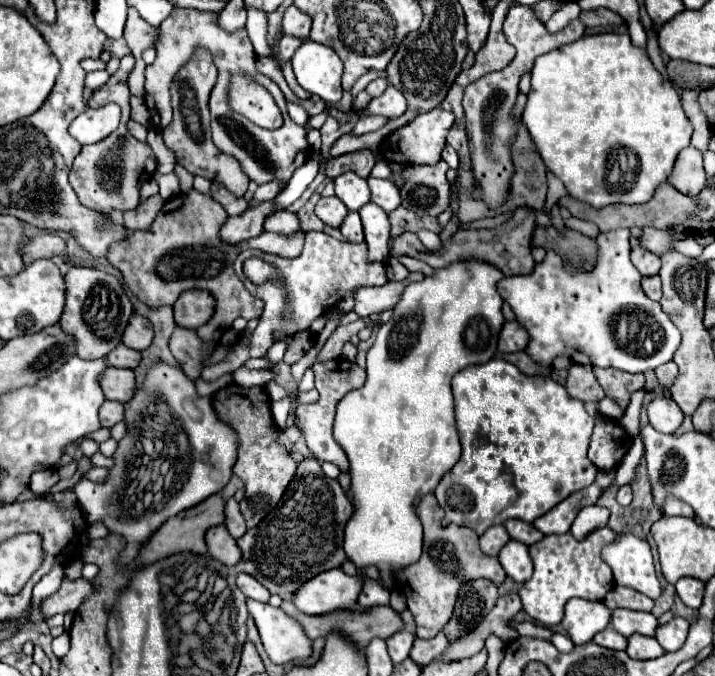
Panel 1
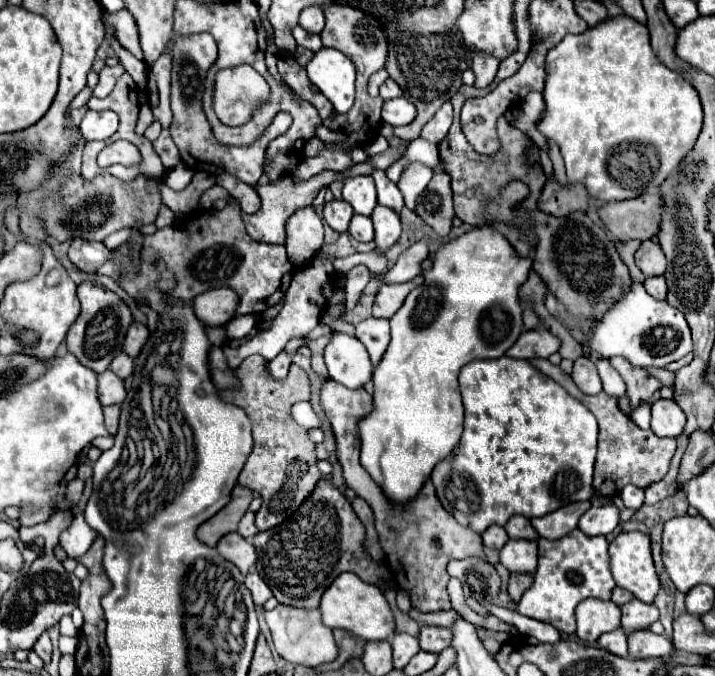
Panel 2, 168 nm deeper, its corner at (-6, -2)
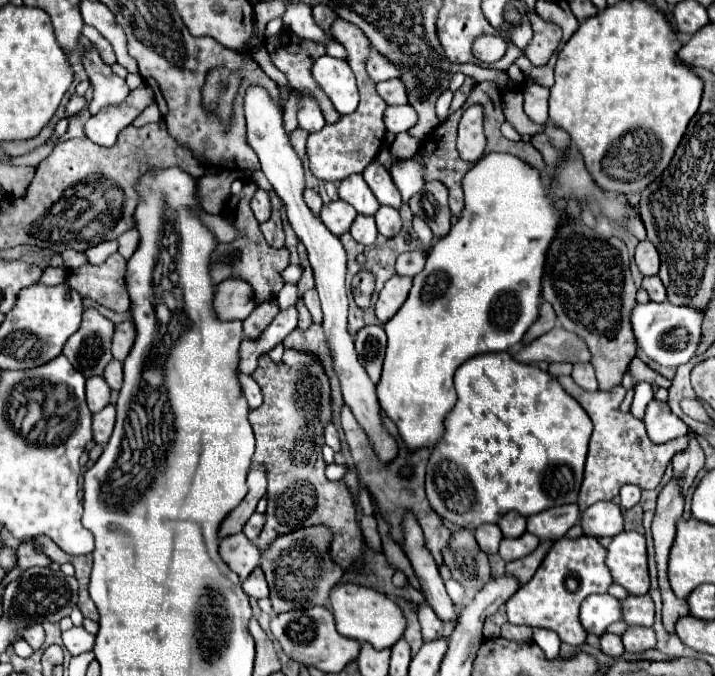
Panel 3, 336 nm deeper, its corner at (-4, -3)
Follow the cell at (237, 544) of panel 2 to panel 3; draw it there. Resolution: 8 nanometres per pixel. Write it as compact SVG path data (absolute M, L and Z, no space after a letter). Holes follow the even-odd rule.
M238 533L220 541L220 557L234 573L246 579L258 565L260 551L252 541L246 539L246 535Z

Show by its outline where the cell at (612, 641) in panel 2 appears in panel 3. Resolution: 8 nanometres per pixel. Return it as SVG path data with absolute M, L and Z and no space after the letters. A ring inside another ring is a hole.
M604 633L600 637L600 649L606 653L606 655L612 655L612 657L620 657L624 653L624 645L622 645L622 639L614 633Z

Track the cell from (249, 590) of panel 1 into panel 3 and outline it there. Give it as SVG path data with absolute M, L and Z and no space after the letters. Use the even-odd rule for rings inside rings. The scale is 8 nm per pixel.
M256 567L256 569L248 575L248 579L242 583L242 589L244 589L246 595L250 595L250 597L254 597L254 599L264 599L264 597L268 597L268 583L266 583L260 567Z

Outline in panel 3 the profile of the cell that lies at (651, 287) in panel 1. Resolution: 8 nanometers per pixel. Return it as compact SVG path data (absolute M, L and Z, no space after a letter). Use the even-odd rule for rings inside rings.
M654 275L654 277L644 277L642 287L648 291L650 301L658 301L658 303L666 301L666 289L664 289L662 281L658 279L658 275Z

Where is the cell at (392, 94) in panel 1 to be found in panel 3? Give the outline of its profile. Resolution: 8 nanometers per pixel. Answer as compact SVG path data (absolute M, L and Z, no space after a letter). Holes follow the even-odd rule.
M390 105L384 111L384 123L386 129L394 135L408 131L416 123L416 111L410 105Z

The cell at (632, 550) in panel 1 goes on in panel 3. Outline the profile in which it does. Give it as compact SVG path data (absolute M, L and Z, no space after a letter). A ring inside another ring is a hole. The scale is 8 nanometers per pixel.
M622 531L608 545L606 563L614 583L622 585L630 595L646 595L650 589L646 565L646 539L636 531Z

